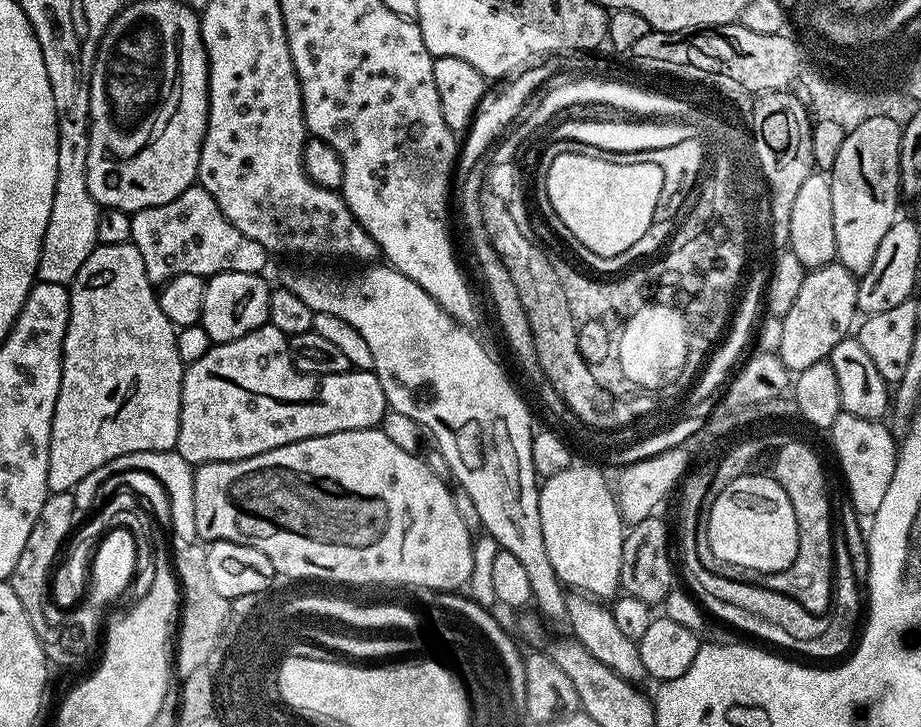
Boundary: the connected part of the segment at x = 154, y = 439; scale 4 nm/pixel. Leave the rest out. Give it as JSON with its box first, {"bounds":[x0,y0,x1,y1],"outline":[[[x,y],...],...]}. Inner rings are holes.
{"bounds":[48,243,185,492],"outline":[[[132,243],[119,244],[118,246],[97,246],[92,251],[90,258],[82,262],[82,270],[71,282],[70,291],[70,318],[66,326],[64,339],[64,361],[62,362],[62,382],[58,390],[58,402],[54,406],[54,422],[50,430],[50,462],[48,463],[48,491],[72,492],[86,474],[93,473],[98,467],[106,465],[112,458],[119,458],[136,451],[170,451],[175,449],[178,430],[180,429],[180,407],[182,406],[182,382],[184,381],[185,365],[182,358],[178,358],[178,342],[175,324],[162,314],[162,306],[158,299],[158,292],[146,278],[146,266],[142,266],[142,254]]]}

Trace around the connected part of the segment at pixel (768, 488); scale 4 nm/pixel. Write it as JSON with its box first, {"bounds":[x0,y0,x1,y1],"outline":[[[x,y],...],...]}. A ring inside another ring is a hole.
{"bounds":[706,474,798,574],"outline":[[[741,474],[714,497],[711,497],[712,509],[708,512],[706,527],[708,538],[706,547],[724,564],[733,564],[736,568],[745,568],[755,574],[769,572],[785,572],[794,562],[798,554],[798,522],[794,522],[794,506],[790,506],[790,498],[786,498],[786,490],[778,486],[775,476],[752,476]]]}

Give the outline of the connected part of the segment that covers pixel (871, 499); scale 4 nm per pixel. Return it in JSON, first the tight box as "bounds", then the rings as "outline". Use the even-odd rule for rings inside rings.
{"bounds":[830,411,897,518],"outline":[[[841,411],[840,416],[834,418],[830,435],[832,448],[840,459],[841,470],[844,471],[844,480],[852,484],[852,504],[864,518],[871,517],[878,506],[882,506],[882,494],[886,494],[886,486],[890,486],[890,478],[894,478],[897,437],[892,435],[892,429],[887,423],[858,418],[846,411]]]}

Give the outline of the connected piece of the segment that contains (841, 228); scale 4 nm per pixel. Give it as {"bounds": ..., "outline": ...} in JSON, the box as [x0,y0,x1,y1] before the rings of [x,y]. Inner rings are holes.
{"bounds":[830,117,902,274],"outline":[[[890,117],[868,118],[853,132],[843,137],[840,149],[836,152],[836,161],[830,171],[830,202],[834,210],[834,246],[836,260],[847,272],[863,274],[874,262],[874,254],[878,254],[878,242],[886,238],[886,230],[898,218],[896,203],[902,200],[900,190],[900,171],[898,170],[898,154],[900,153],[901,121],[892,121]]]}

